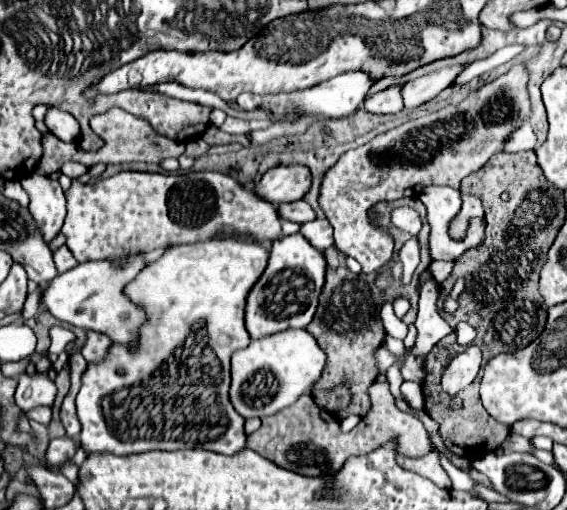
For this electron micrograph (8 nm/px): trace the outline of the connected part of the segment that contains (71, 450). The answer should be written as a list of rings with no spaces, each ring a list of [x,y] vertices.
[[[61,437],[61,439],[53,439],[49,443],[49,449],[45,453],[45,465],[47,467],[57,467],[61,463],[65,463],[67,459],[71,459],[75,455],[75,441],[71,437]]]

